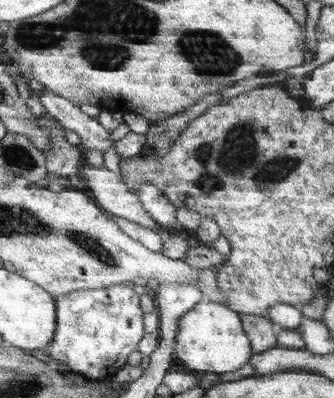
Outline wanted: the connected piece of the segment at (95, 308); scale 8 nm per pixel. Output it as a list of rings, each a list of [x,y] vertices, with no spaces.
[[[126,284],[102,289],[73,291],[55,299],[57,328],[55,338],[43,353],[67,365],[86,380],[105,381],[128,367],[129,358],[139,351],[144,331],[144,311],[140,295]]]

